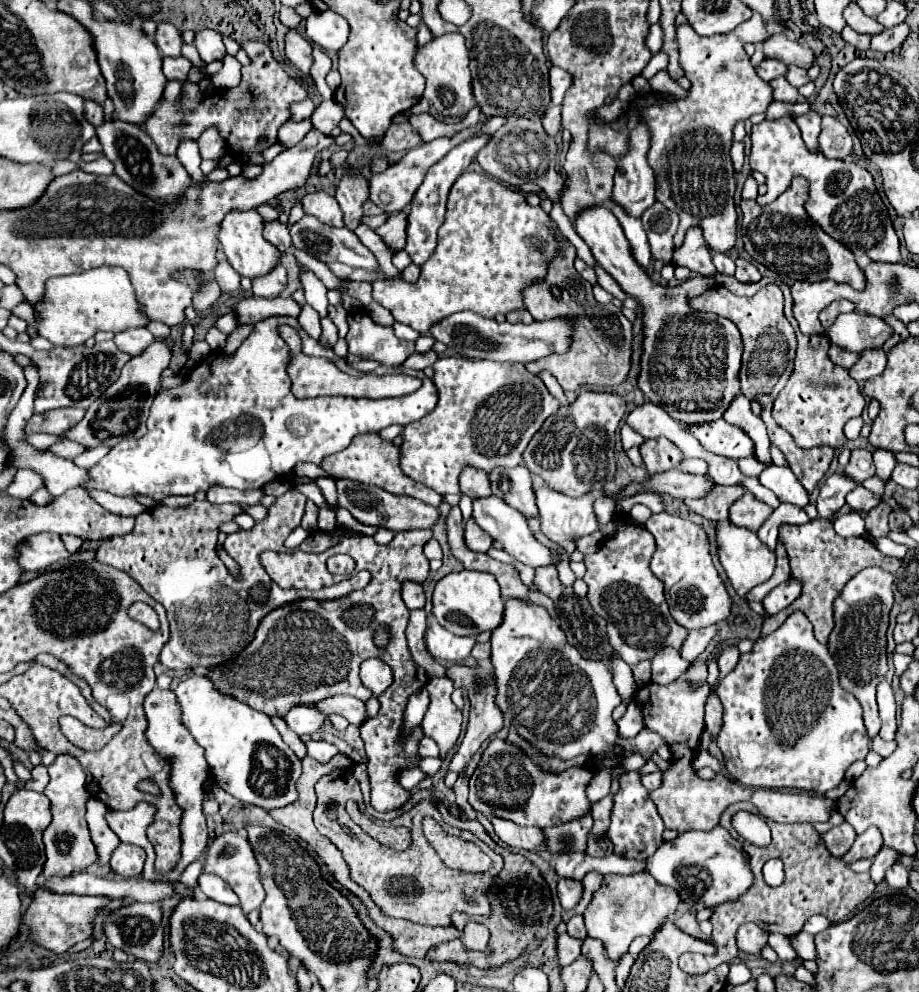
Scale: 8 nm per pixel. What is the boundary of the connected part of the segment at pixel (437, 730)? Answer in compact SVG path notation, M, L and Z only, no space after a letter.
M429 678L425 684L429 690L431 704L425 712L421 728L427 736L431 736L441 748L441 758L455 746L461 732L461 710L451 702L453 682L443 678Z

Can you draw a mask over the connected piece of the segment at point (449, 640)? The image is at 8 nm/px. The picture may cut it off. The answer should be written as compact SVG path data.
M433 620L429 626L427 626L427 650L439 658L439 660L445 660L445 662L461 662L469 656L473 644L475 644L475 638L469 638L469 636L455 636L451 632L447 632L437 620Z

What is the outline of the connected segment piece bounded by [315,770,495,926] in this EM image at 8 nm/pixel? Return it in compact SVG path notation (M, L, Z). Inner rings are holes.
M335 770L323 776L317 782L315 792L317 792L317 808L315 808L317 830L343 852L343 858L351 868L351 878L371 894L373 902L387 916L405 918L405 920L411 920L417 924L429 924L429 926L451 926L453 912L465 912L469 916L489 916L491 908L489 908L487 892L495 878L493 870L487 874L469 874L461 870L449 870L423 836L421 820L429 812L437 810L437 804L433 800L419 800L415 808L401 814L401 820L405 822L403 826L411 828L413 844L405 852L393 852L387 846L381 846L369 834L365 834L359 826L355 826L351 818L341 816L341 822L349 830L343 830L341 822L333 822L327 818L325 808L329 800L337 800L341 804L341 796L361 796L359 782L355 780L351 770ZM467 898L471 898L475 904L469 904Z

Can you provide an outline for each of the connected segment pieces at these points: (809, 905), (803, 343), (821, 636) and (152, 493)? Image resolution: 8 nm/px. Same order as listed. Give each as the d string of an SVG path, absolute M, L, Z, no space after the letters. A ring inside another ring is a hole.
M737 802L723 812L721 826L727 828L733 836L737 836L737 840L743 844L743 850L749 856L749 866L755 880L749 892L741 896L741 900L733 900L733 904L721 904L721 908L715 908L711 916L711 924L713 924L713 944L717 948L717 954L715 956L683 954L679 958L679 968L687 974L705 974L717 968L721 962L731 962L739 954L735 944L735 932L745 922L755 922L765 932L779 932L785 936L793 936L801 932L805 920L811 918L813 914L821 914L829 918L833 924L845 920L861 902L865 902L875 892L875 884L871 876L857 874L841 858L831 856L811 824L779 824L765 818L767 826L771 828L771 844L755 846L747 842L743 836L739 836L731 824L733 814L739 810L747 810L755 814L753 804ZM769 858L779 858L785 864L785 882L777 888L767 886L761 878L761 868Z
M797 330L797 356L795 370L787 382L787 386L779 392L773 404L773 418L781 428L785 428L799 446L831 446L841 448L847 438L843 434L843 426L849 418L861 416L865 408L865 398L857 386L857 382L849 376L849 372L841 366L835 366L829 356L829 338L827 336L805 336ZM827 384L835 384L829 388Z
M811 520L807 524L801 526L781 526L779 528L779 538L783 540L787 554L789 554L789 564L791 564L791 576L803 582L803 594L783 612L769 616L763 622L763 630L761 636L769 636L771 632L775 632L783 620L787 616L791 616L793 612L803 612L809 622L813 624L815 630L815 638L821 644L827 644L829 634L833 630L833 600L839 596L841 588L863 568L867 566L879 566L887 572L895 572L901 566L899 558L891 558L881 554L875 544L867 538L841 538L835 534L833 526L829 520Z
M269 316L255 324L253 334L237 352L211 352L189 372L189 378L183 380L183 384L161 388L151 406L147 434L139 440L121 440L121 444L115 444L109 454L89 470L89 478L81 488L105 490L123 498L135 498L139 494L155 500L167 496L195 496L197 492L207 492L211 486L259 490L269 482L291 476L299 462L321 464L325 456L343 450L357 434L379 432L391 424L405 426L421 420L435 408L437 388L423 372L405 366L379 366L373 372L377 376L409 374L419 378L423 386L405 396L377 400L347 396L295 398L287 374L291 352L277 334L279 324L289 324L299 332L303 354L323 356L341 372L357 376L357 372L331 348L313 340L297 318Z

